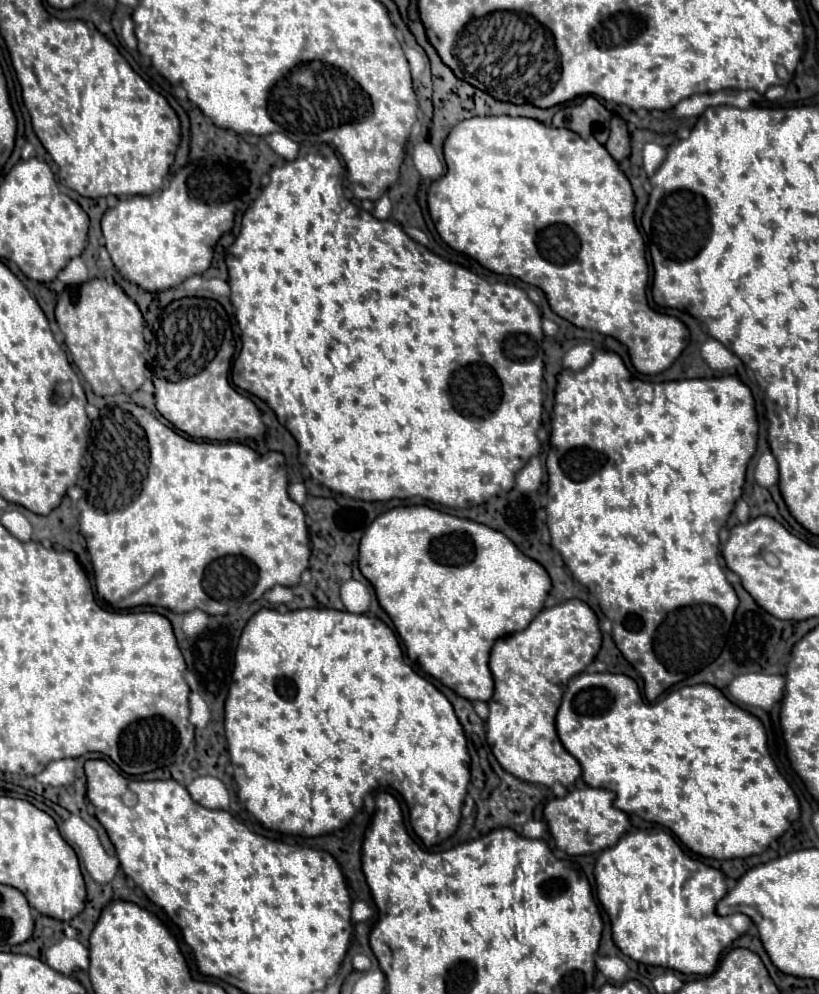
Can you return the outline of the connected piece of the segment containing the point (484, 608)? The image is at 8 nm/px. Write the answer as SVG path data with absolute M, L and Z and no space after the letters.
M404 506L404 508L394 508L390 512L380 514L368 526L368 530L364 532L364 536L360 540L358 568L360 568L362 576L374 586L374 592L376 592L376 598L378 598L378 604L382 606L382 610L394 622L396 632L400 634L400 638L402 638L402 642L406 646L406 654L408 654L410 662L420 666L420 670L424 670L428 676L440 680L444 686L448 686L458 696L462 696L462 698L466 698L470 702L476 702L476 700L488 702L492 698L494 680L492 680L492 674L490 674L490 668L488 668L488 656L490 656L492 644L498 638L506 636L506 634L514 634L518 630L524 630L532 622L532 618L542 610L544 600L546 600L548 590L550 590L550 576L546 574L546 570L538 562L534 562L528 556L524 556L502 532L496 532L496 530L484 526L484 524L476 524L472 520L464 520L464 518L442 514L442 512L432 510L428 506Z

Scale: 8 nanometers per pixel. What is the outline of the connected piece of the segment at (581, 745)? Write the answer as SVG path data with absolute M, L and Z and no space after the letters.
M582 672L576 678L572 678L566 688L564 688L564 696L562 696L562 704L558 708L556 714L556 732L564 744L564 748L580 762L582 766L582 780L592 786L592 788L604 788L616 794L614 806L622 812L626 812L628 816L640 816L642 820L648 822L656 822L666 826L668 830L674 832L674 836L694 854L702 856L702 858L716 858L716 860L730 860L730 858L746 858L752 854L762 854L768 844L772 840L776 840L778 836L782 836L788 826L800 816L800 806L796 800L796 794L792 792L792 788L788 786L788 782L782 778L782 774L778 772L768 748L766 748L766 732L764 726L760 724L758 718L754 718L752 714L748 714L746 710L734 706L730 700L724 698L724 694L720 690L716 690L714 686L708 684L696 684L696 686L684 686L680 690L674 690L666 696L666 700L658 700L654 704L648 704L642 700L640 690L636 686L636 682L624 674L610 674L610 672L602 672L602 674L588 674Z

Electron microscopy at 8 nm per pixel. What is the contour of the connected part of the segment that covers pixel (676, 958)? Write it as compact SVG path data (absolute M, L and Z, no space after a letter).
M646 828L624 834L616 846L606 848L594 866L596 896L606 910L612 926L614 944L632 960L670 968L682 974L712 974L720 954L742 934L748 932L752 920L744 914L718 916L714 906L726 894L726 878L720 870L714 870L700 860L694 860L682 852L674 836L664 828Z

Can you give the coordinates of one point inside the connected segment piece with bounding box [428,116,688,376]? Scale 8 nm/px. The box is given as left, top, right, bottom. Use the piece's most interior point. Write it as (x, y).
(538, 203)

